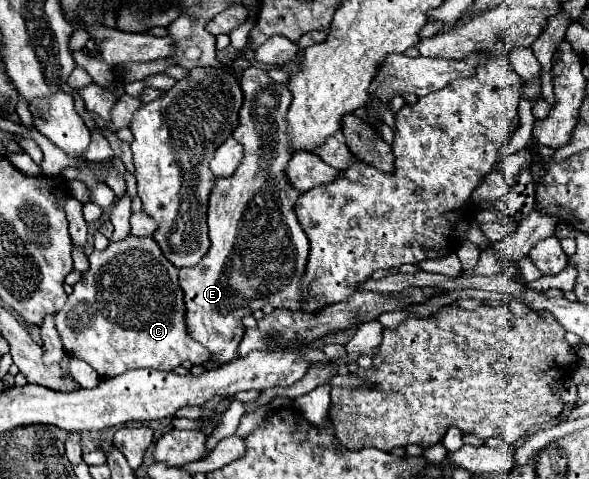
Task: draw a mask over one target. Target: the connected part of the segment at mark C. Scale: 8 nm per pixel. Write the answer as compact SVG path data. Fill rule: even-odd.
M129 235L123 241L109 243L105 251L93 251L89 255L89 263L89 271L73 285L73 293L69 295L65 307L55 313L55 327L67 355L89 363L103 379L117 377L127 369L147 367L173 371L183 361L191 361L193 365L209 361L207 349L187 337L187 327L183 325L183 291L177 281L177 269L163 257L153 237Z

